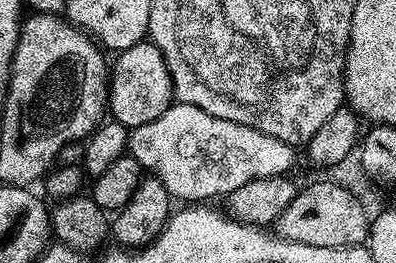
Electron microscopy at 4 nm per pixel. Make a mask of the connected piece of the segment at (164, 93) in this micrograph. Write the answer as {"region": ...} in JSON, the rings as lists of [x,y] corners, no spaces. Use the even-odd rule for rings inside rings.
{"region":[[[142,42],[118,52],[114,60],[117,61],[112,61],[109,74],[109,107],[107,112],[112,119],[119,121],[124,128],[132,130],[143,126],[144,123],[152,122],[155,118],[159,118],[169,108],[170,104],[174,103],[173,74],[167,70],[167,62],[163,58],[163,54],[152,42]]]}

